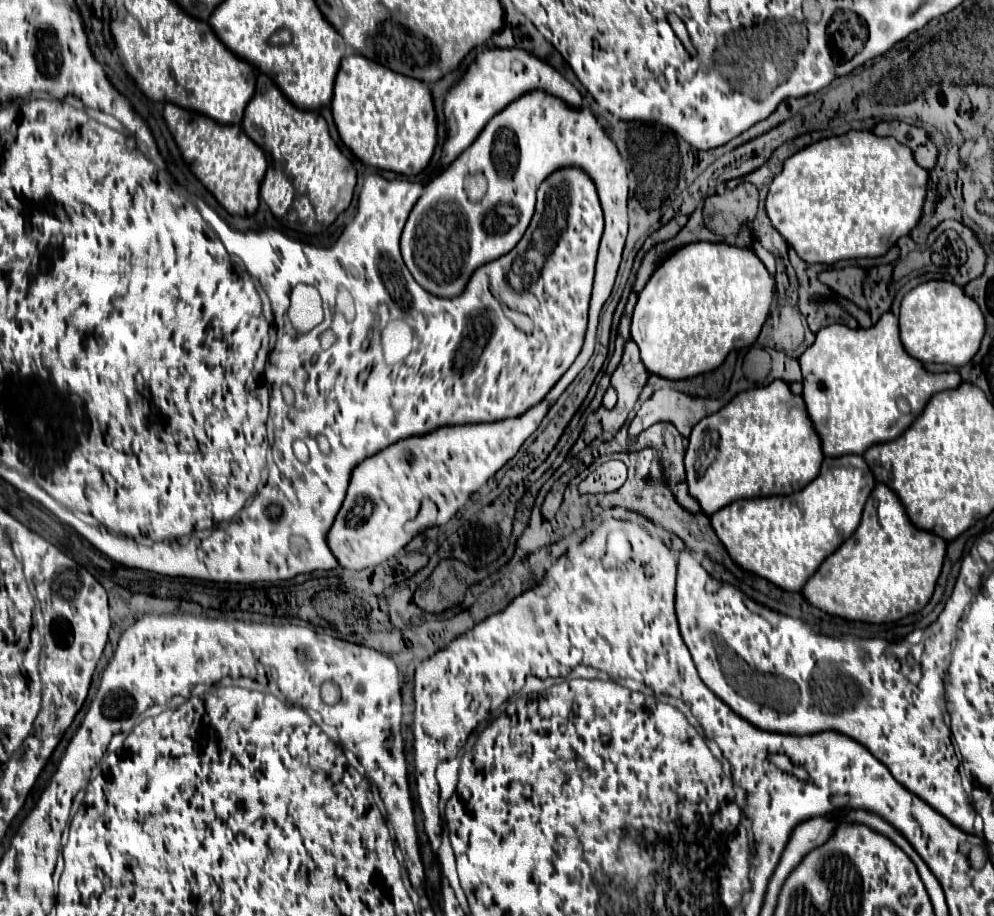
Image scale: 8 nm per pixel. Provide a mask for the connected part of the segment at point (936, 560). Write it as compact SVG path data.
M878 483L868 497L868 503L862 513L862 521L858 529L818 567L818 571L808 579L802 589L802 595L818 609L838 615L852 621L864 623L892 623L910 613L920 611L932 597L936 579L942 569L942 561L946 555L946 541L928 531L920 531L906 515L904 505L896 499L896 493Z

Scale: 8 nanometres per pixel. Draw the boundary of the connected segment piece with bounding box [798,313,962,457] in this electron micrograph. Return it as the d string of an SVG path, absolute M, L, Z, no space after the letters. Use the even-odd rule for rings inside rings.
M884 313L880 321L868 329L850 329L846 325L828 325L816 333L816 341L798 357L802 369L802 385L804 385L804 401L808 415L814 423L816 433L822 441L822 451L828 457L840 457L848 453L862 455L870 445L886 443L901 435L916 419L928 399L934 393L944 389L954 389L962 381L956 371L948 373L930 373L922 367L920 361L910 357L902 347L898 337L898 319L892 313ZM896 403L908 403L910 414L902 414L896 418Z

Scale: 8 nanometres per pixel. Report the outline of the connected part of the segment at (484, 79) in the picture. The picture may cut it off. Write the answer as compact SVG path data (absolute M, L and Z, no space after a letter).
M486 49L478 55L478 59L468 67L466 75L460 83L456 83L448 95L446 101L452 101L452 117L456 131L448 135L442 147L442 163L452 163L466 147L472 145L472 141L478 137L478 133L484 129L484 125L502 109L506 109L512 101L522 97L528 91L542 89L548 95L554 95L562 99L568 107L576 109L582 105L582 97L576 91L572 83L568 83L558 71L554 71L548 63L540 61L534 55L528 55L522 49Z

